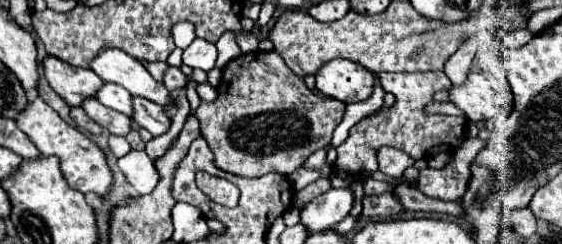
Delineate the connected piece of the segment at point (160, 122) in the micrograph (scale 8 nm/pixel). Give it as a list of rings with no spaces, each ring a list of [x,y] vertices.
[[[134,97],[134,121],[148,129],[154,137],[166,133],[170,127],[170,115],[160,105],[142,97]]]

